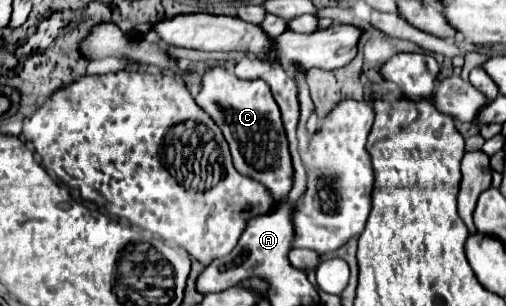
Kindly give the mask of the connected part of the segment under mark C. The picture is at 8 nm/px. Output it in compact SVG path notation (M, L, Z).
M214 68L202 76L202 90L196 96L196 102L206 110L214 122L224 132L224 138L230 146L234 168L274 190L276 198L282 198L290 192L294 180L292 156L288 150L286 130L282 126L278 104L266 82L262 80L240 80L228 74L222 68Z

